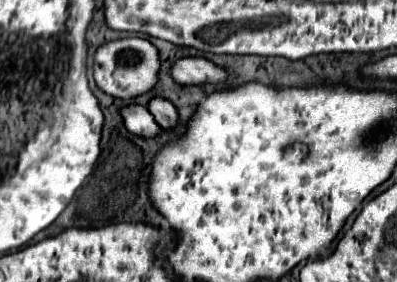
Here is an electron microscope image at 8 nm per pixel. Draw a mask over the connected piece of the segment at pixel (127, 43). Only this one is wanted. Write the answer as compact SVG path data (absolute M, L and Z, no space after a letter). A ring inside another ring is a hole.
M126 37L126 39L118 39L118 41L110 41L106 45L102 45L96 55L94 55L94 79L96 85L122 101L130 101L136 99L144 93L150 93L156 85L158 85L158 71L160 71L160 55L158 49L140 37Z

